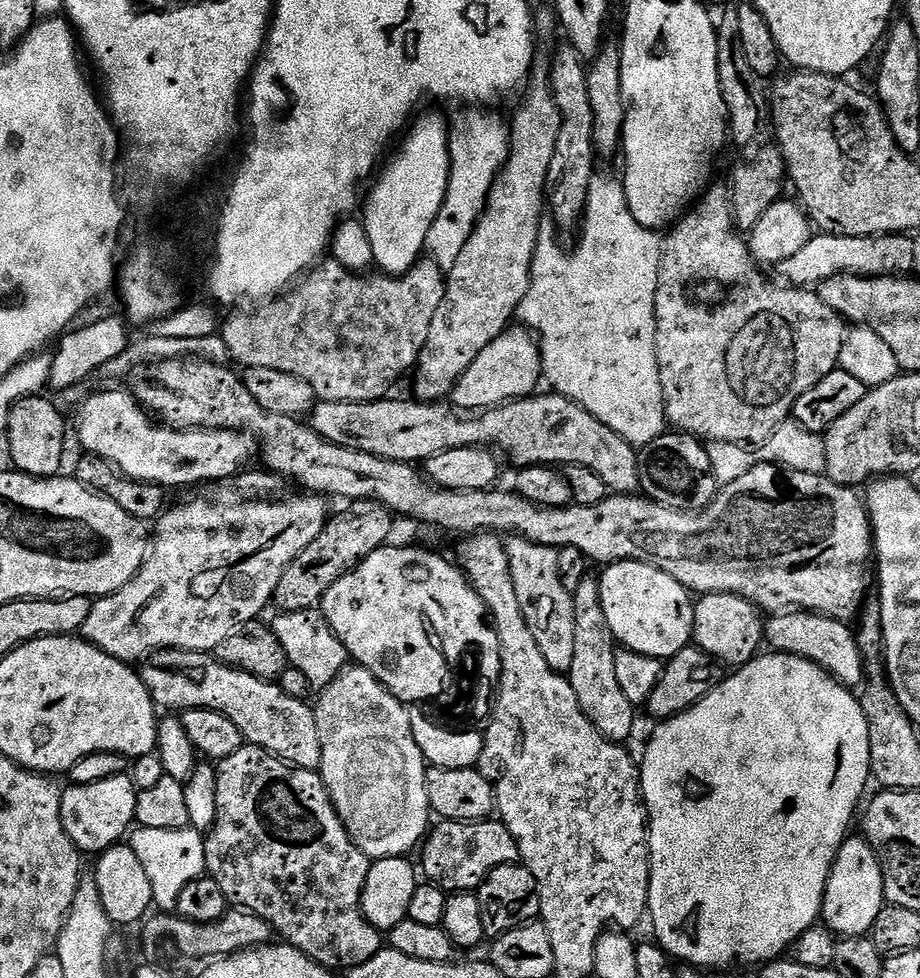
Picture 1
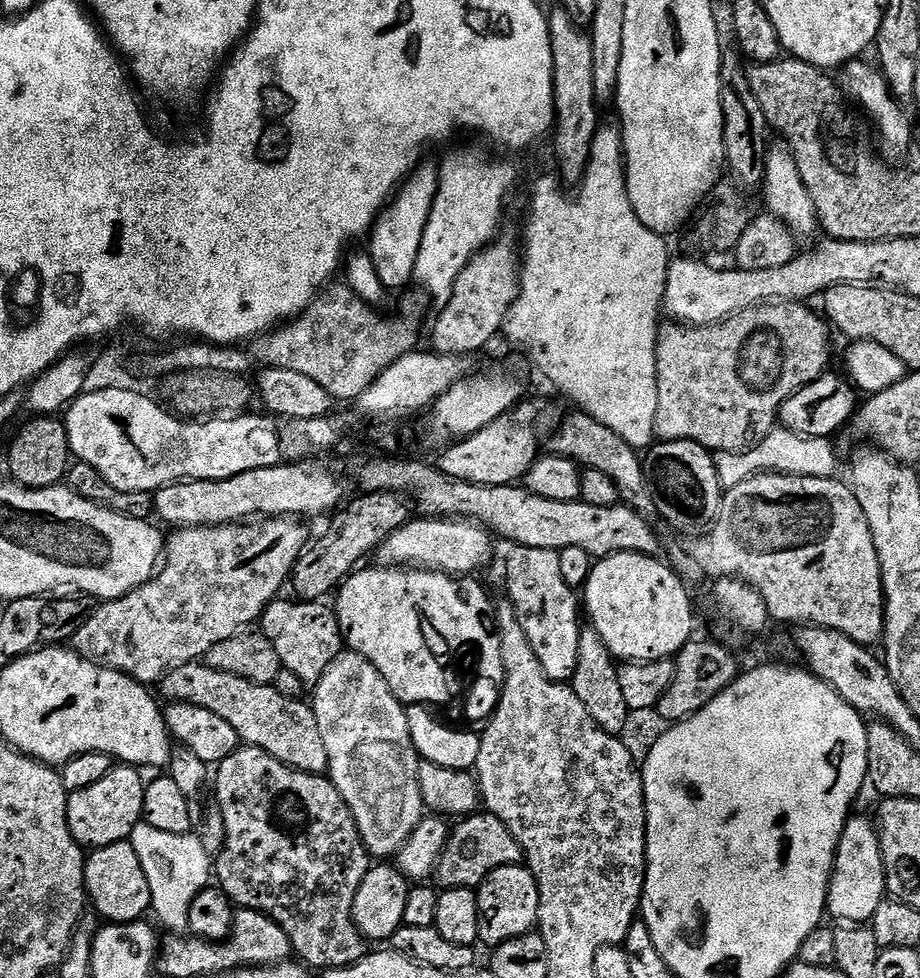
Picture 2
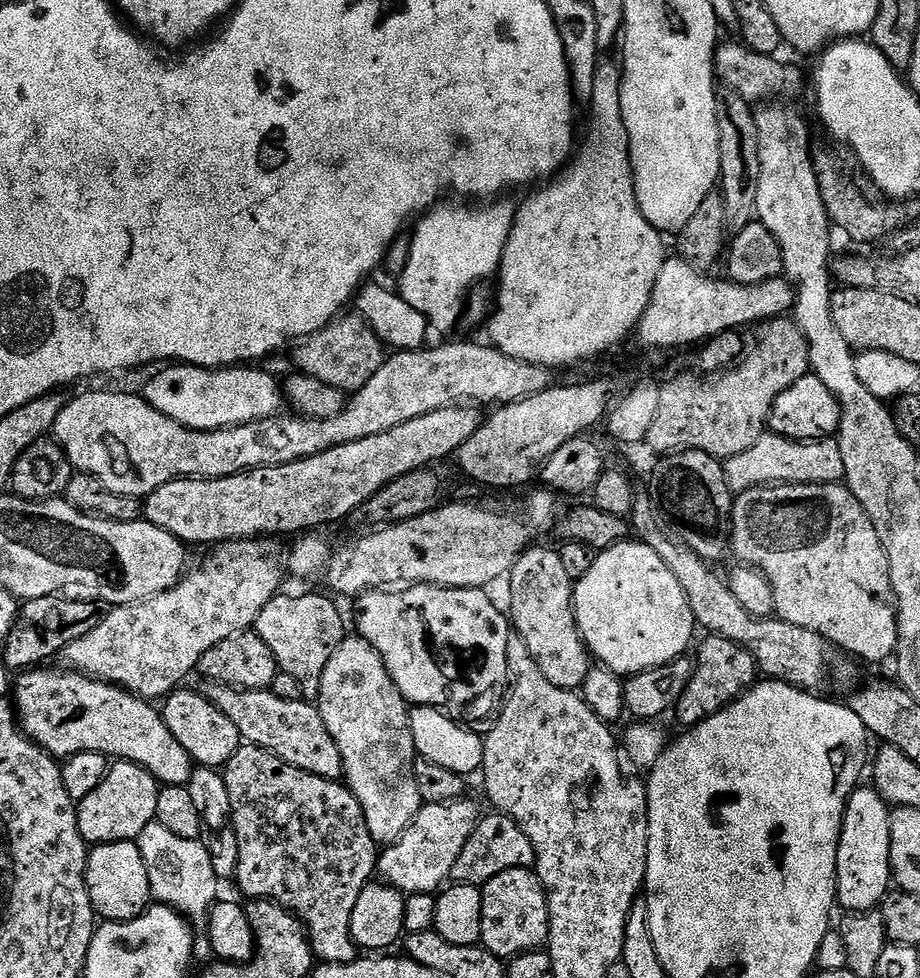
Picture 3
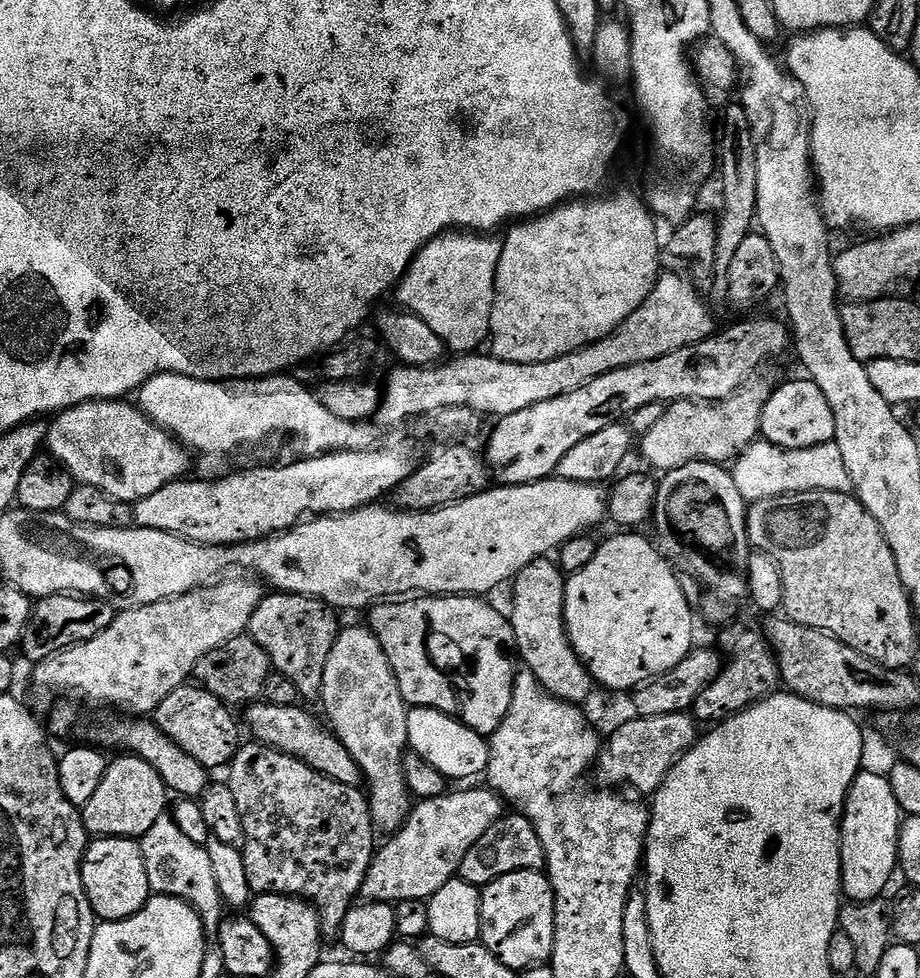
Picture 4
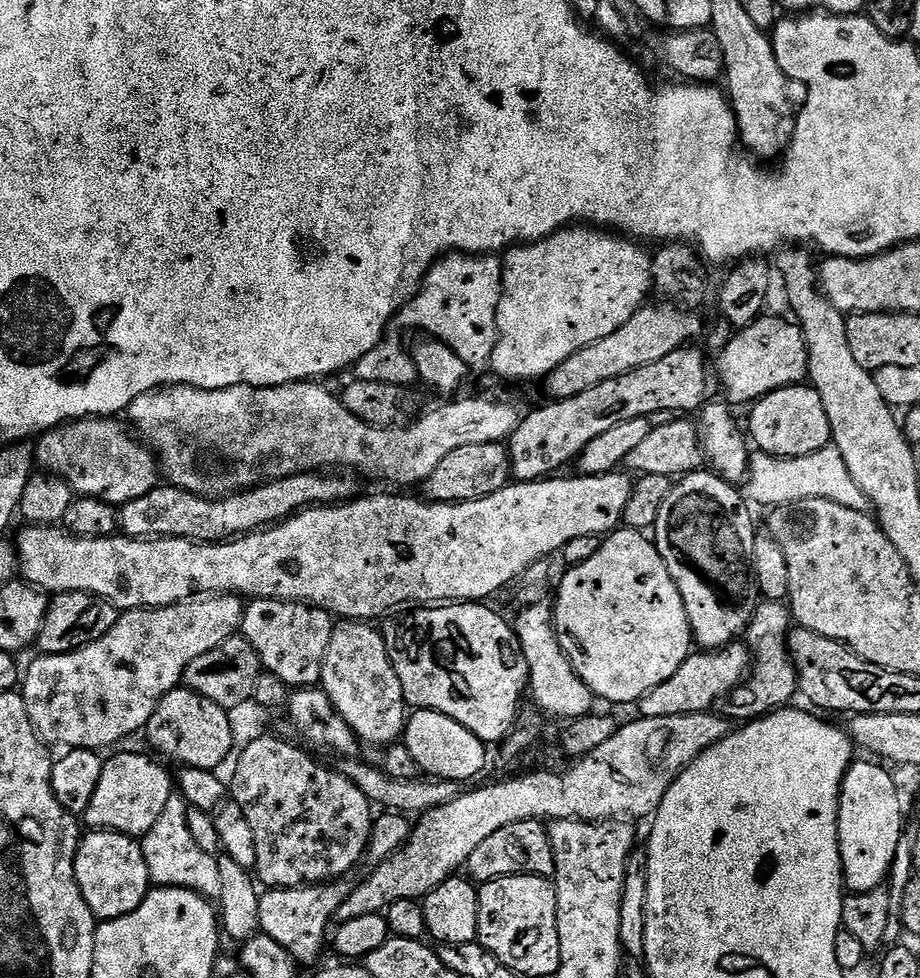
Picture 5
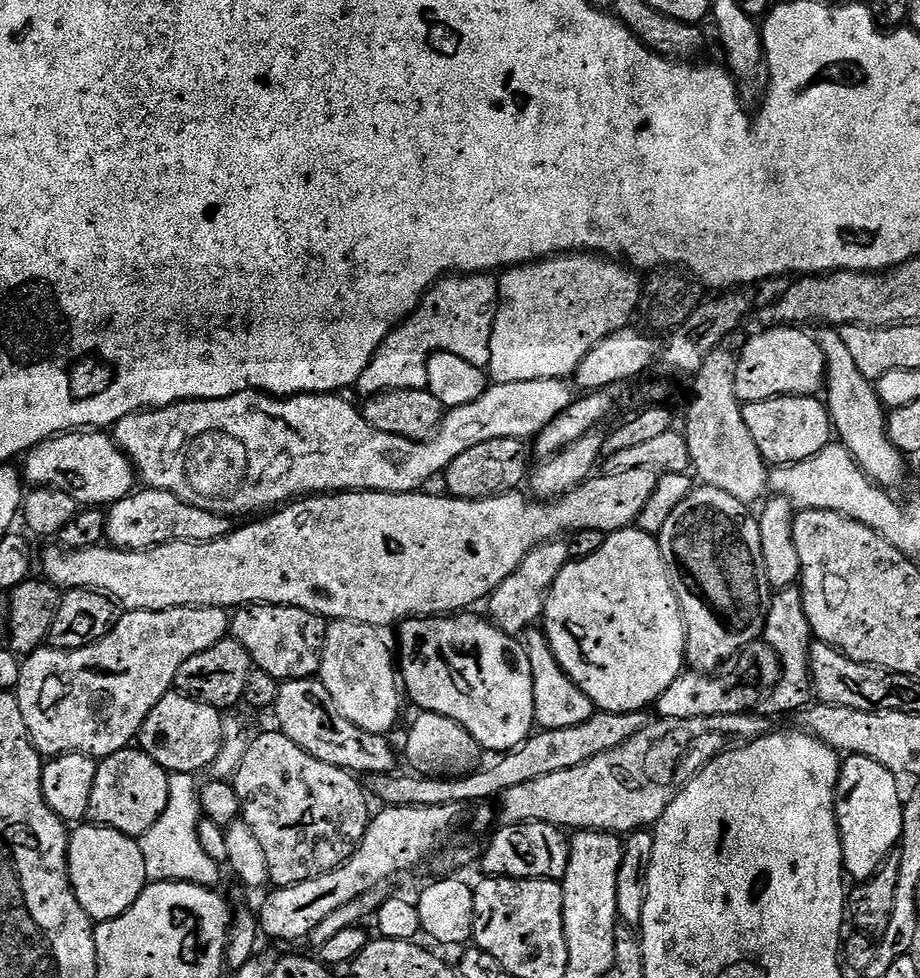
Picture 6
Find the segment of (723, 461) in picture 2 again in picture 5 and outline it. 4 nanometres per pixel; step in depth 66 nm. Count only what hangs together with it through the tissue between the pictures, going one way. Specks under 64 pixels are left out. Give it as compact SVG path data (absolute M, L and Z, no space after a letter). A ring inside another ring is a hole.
M835 446L806 454L802 458L771 456L759 450L753 451L748 462L747 484L747 499L753 505L761 504L764 510L781 504L802 502L806 498L826 498L859 512L868 512L870 508L866 494L860 489L858 482L854 482L850 470L846 470L846 462Z

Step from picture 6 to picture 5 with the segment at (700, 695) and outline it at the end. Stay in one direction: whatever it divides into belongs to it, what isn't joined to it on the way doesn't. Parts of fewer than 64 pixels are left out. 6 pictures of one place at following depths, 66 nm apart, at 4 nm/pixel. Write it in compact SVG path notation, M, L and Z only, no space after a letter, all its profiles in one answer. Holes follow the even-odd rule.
M733 642L726 648L715 650L693 651L686 662L682 662L682 666L678 666L678 670L674 670L666 682L662 682L662 686L654 686L654 690L647 692L638 701L639 715L646 718L670 718L674 714L707 712L715 700L723 701L745 683L751 663L752 654L744 642Z

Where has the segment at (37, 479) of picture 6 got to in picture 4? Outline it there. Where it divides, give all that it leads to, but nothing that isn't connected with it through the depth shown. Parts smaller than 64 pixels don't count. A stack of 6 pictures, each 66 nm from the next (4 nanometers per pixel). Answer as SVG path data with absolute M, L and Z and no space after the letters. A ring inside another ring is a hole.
M123 399L88 400L85 404L64 409L48 425L46 452L72 475L76 484L94 486L119 500L135 502L150 498L154 490L162 490L162 486L181 479L187 473L184 471L188 468L190 452L176 437L171 436L166 429L159 428L141 412L135 403L124 403L128 402Z

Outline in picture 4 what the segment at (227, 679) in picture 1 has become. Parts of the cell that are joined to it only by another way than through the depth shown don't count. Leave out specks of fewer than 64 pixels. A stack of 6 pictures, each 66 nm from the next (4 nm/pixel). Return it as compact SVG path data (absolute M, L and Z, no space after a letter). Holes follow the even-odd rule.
M253 702L247 705L248 728L252 731L251 739L265 744L267 748L273 748L279 752L285 752L288 756L298 758L318 774L334 782L342 782L342 786L360 788L365 783L364 775L358 762L350 758L350 750L342 746L335 732L329 730L323 723L320 725L306 709L300 707L296 704L274 706L263 702Z

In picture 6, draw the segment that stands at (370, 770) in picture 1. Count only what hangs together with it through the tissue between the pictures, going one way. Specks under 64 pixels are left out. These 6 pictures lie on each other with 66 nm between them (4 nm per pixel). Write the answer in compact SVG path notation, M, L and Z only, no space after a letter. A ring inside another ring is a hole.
M333 620L328 624L326 630L326 638L324 639L324 653L322 654L322 662L318 673L319 680L324 683L326 690L330 690L330 698L334 698L334 706L338 706L338 710L342 714L342 718L350 718L350 722L354 722L354 726L358 726L362 730L366 730L370 734L378 734L383 736L391 733L391 728L396 724L396 718L400 712L400 696L402 700L402 688L398 683L398 668L394 663L394 652L388 649L388 644L383 640L381 633L373 628L370 624L362 622L350 622L349 620Z

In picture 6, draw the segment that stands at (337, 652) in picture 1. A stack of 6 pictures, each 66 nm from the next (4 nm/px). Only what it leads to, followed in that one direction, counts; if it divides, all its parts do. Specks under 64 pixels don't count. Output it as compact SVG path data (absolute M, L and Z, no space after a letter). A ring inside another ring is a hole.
M245 604L230 616L230 636L250 654L253 665L278 682L310 680L319 673L328 624L317 612L289 604Z

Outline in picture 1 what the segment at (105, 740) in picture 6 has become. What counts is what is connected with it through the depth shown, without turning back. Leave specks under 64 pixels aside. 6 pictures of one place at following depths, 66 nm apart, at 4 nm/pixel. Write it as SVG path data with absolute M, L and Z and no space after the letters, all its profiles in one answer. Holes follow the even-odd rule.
M320 494L300 495L304 496L292 496L289 500L280 500L281 498L248 498L240 502L244 504L216 505L211 504L208 500L192 500L189 504L178 505L177 508L169 507L155 521L156 532L154 528L148 556L144 560L144 565L138 570L138 574L134 574L134 578L130 578L130 582L126 582L126 586L122 586L122 590L118 590L109 596L99 597L93 603L90 610L90 618L86 618L82 629L83 639L90 641L95 648L101 648L106 654L110 654L114 658L131 665L135 665L137 663L136 660L141 659L140 661L143 661L149 654L166 648L177 648L183 652L215 653L216 648L222 646L222 642L226 642L226 638L230 638L230 634L234 634L234 630L238 630L242 626L249 624L251 620L257 619L261 615L259 612L267 604L271 605L273 603L278 590L278 582L282 578L282 574L286 574L286 566L290 566L290 562L294 562L299 558L302 550L306 550L306 546L310 546L310 542L314 542L314 538L318 538L318 534L322 534L322 530L328 525L330 509L328 509L327 502L329 503L329 501Z

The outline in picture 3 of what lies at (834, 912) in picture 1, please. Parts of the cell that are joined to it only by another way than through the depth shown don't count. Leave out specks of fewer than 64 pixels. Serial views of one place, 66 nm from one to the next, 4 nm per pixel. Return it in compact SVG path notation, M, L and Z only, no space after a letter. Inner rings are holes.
M857 787L844 811L844 829L838 842L836 898L845 913L870 912L879 909L893 887L890 862L890 826L892 812L875 787Z

